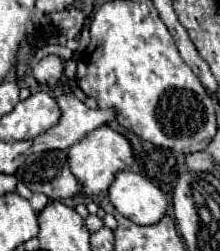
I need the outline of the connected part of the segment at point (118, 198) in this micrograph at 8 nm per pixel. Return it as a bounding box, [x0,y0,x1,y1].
[109,172,167,226]

